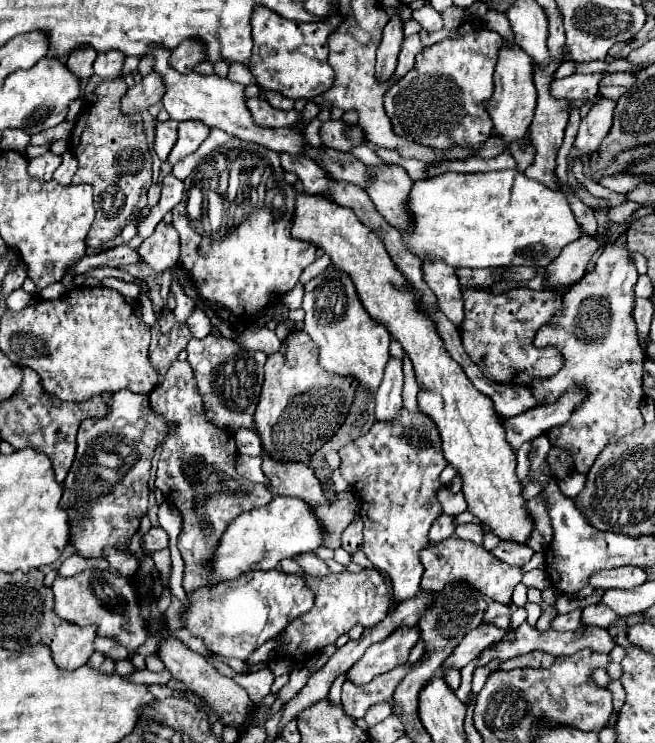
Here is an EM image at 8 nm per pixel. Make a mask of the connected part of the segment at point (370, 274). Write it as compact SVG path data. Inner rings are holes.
M297 194L295 196L295 216L293 216L293 228L291 228L291 236L295 240L305 240L315 244L317 248L321 248L325 254L329 254L331 264L337 270L343 270L349 274L349 278L353 280L357 294L363 302L363 308L369 312L369 316L383 324L387 328L387 332L391 334L393 340L397 340L405 354L409 356L409 360L413 362L413 370L415 370L415 378L419 384L419 410L423 414L427 414L435 424L437 430L441 434L443 440L443 456L447 458L447 462L457 470L457 474L463 480L463 494L465 500L469 504L469 512L475 514L493 534L497 534L501 540L513 540L519 544L525 544L525 540L529 538L533 524L531 518L525 510L525 498L521 496L521 482L515 474L515 452L511 450L511 446L505 440L505 422L503 416L495 410L493 400L479 392L471 380L467 378L465 370L461 370L461 364L453 360L453 356L447 352L443 338L439 336L435 322L419 310L419 304L415 300L415 294L407 288L407 278L405 274L391 262L389 254L385 252L385 246L381 244L381 240L359 222L359 218L355 216L355 212L351 208L343 208L339 204L335 204L333 200L319 196L319 194Z

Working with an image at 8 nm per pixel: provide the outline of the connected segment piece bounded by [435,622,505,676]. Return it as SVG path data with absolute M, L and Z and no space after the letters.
M489 622L479 624L475 630L471 630L463 638L463 642L459 646L455 646L455 650L449 654L449 658L445 660L441 670L435 672L435 676L443 676L445 666L463 668L467 662L471 662L475 656L479 656L487 646L491 646L491 642L497 642L503 636L505 636L505 630L497 628L495 624L489 624Z

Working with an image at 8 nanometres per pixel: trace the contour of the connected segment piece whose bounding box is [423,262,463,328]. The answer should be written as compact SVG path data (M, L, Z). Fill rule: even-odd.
M427 262L423 264L423 280L439 298L443 314L455 324L455 328L459 328L463 322L463 294L455 276L455 268L449 268L443 262Z

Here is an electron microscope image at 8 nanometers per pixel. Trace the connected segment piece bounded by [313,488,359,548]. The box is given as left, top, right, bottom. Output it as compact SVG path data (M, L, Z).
M349 488L337 494L335 502L321 504L313 508L313 512L323 526L323 546L339 548L343 530L355 518L355 512L359 512L359 496L355 494L353 488Z

